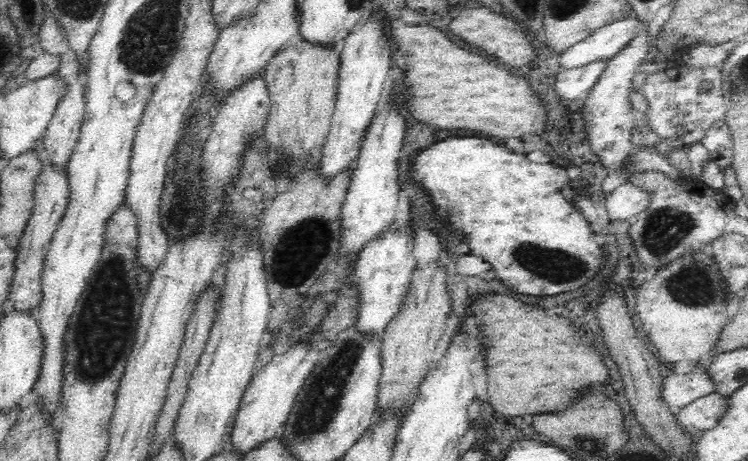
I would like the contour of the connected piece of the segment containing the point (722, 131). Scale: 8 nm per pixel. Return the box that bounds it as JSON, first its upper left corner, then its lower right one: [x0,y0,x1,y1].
[703,120,732,169]

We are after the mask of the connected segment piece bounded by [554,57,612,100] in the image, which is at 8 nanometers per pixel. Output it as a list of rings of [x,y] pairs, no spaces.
[[[600,57],[578,68],[563,68],[556,72],[556,93],[564,100],[578,100],[588,94],[598,82],[602,72],[610,65],[610,57]]]

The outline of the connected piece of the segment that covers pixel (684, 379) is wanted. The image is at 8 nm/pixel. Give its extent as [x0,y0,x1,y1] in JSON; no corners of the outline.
[662,365,717,409]

